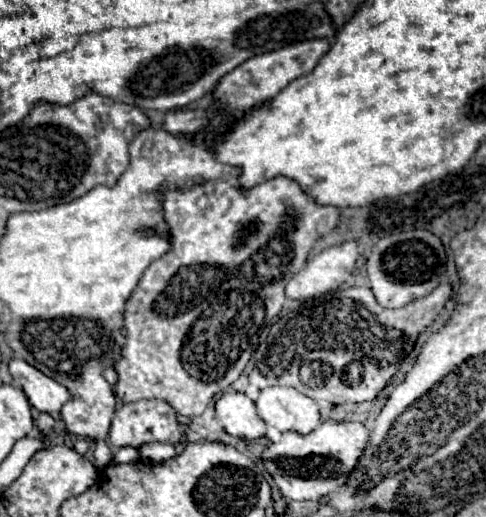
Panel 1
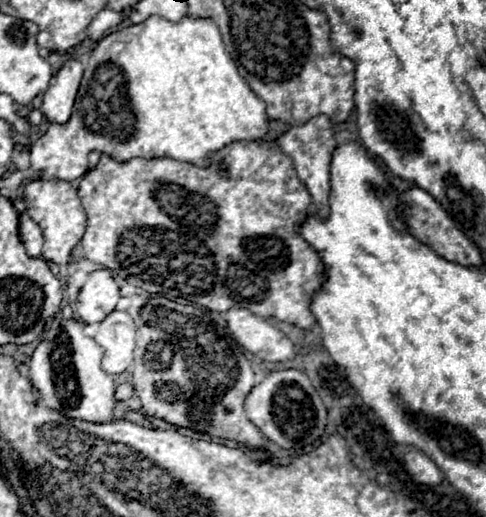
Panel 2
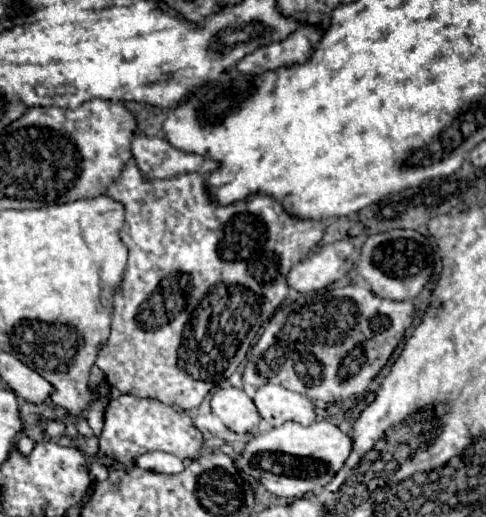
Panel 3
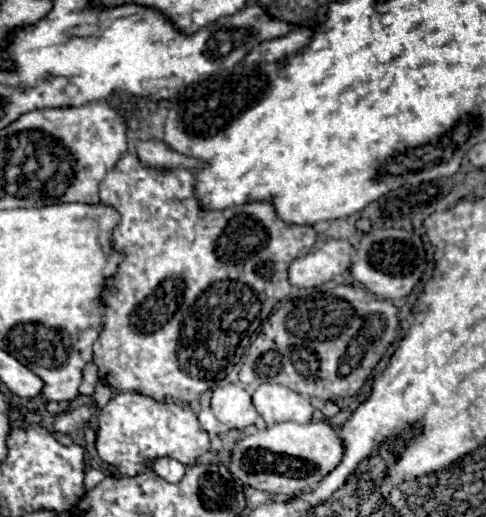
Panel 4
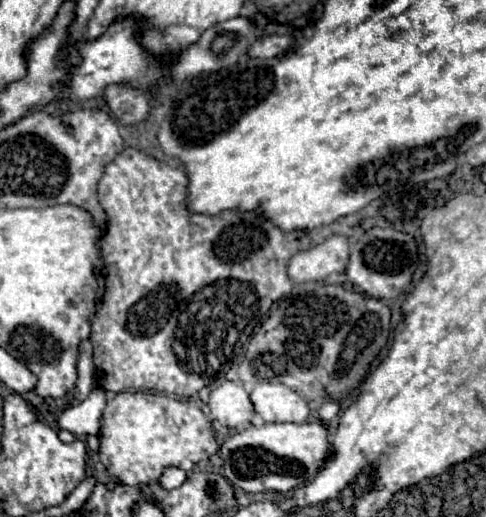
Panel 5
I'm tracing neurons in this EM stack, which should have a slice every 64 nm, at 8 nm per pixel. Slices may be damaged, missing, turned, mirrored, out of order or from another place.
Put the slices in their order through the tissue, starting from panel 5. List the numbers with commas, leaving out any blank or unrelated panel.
5, 4, 3, 2, 1

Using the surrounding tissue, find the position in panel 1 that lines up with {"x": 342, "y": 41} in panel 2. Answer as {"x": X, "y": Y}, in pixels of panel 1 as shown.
{"x": 68, "y": 97}

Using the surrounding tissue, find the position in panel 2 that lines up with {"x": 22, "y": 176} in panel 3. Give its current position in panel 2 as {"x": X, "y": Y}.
{"x": 253, "y": 27}

